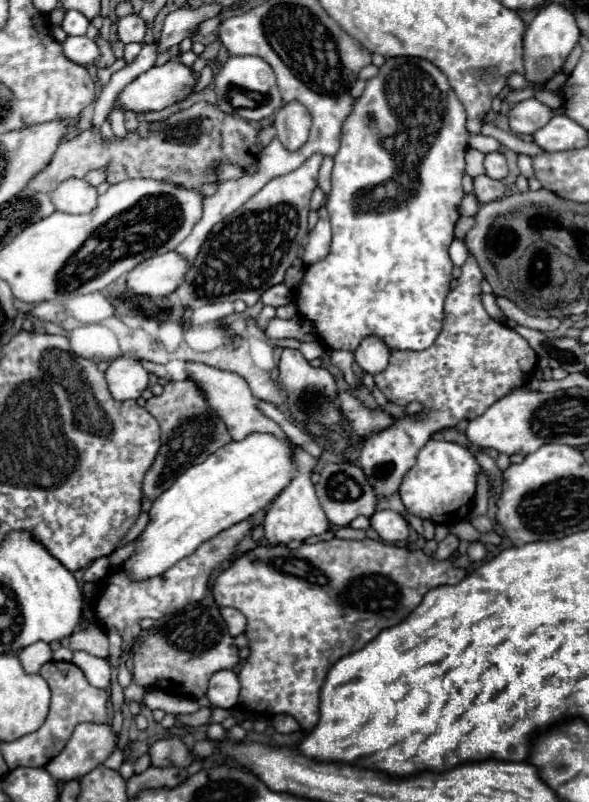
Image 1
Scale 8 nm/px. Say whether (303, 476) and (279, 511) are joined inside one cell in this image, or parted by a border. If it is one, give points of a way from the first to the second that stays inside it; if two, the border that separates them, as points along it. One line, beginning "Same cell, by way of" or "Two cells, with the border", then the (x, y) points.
Same cell, by way of (303, 499), (290, 517)

